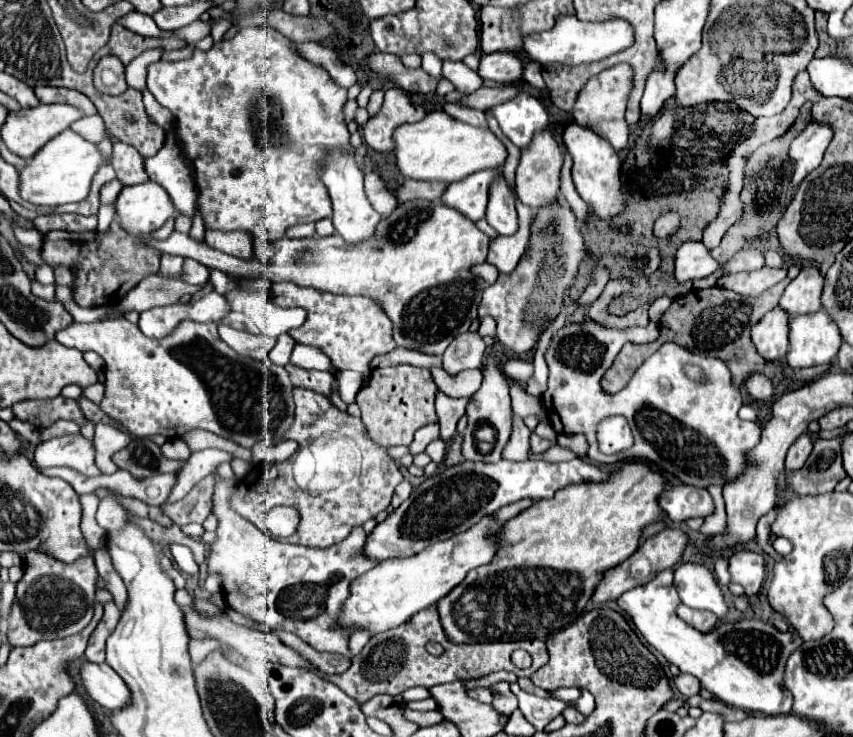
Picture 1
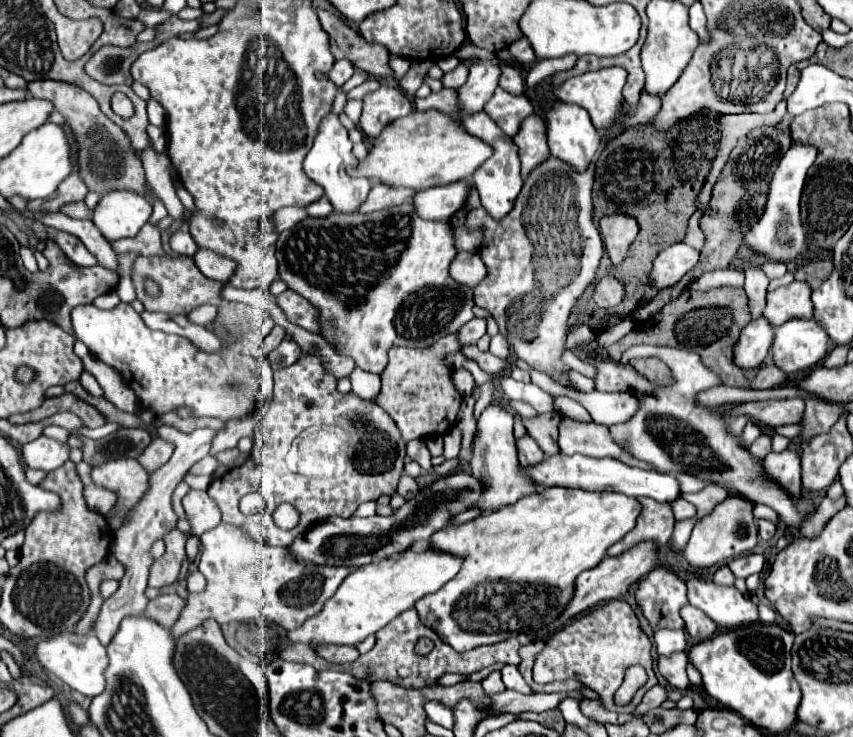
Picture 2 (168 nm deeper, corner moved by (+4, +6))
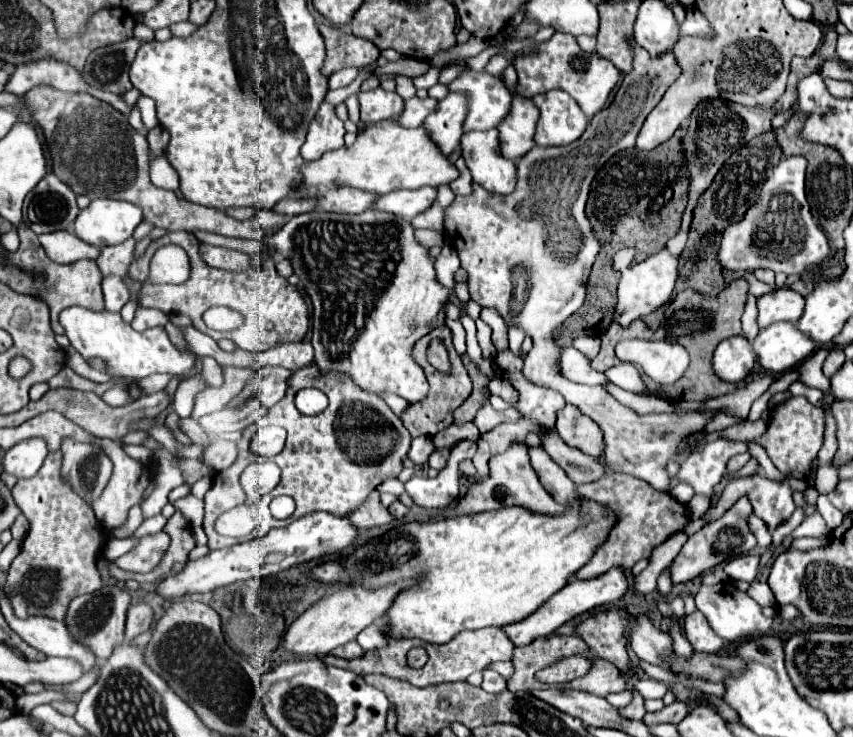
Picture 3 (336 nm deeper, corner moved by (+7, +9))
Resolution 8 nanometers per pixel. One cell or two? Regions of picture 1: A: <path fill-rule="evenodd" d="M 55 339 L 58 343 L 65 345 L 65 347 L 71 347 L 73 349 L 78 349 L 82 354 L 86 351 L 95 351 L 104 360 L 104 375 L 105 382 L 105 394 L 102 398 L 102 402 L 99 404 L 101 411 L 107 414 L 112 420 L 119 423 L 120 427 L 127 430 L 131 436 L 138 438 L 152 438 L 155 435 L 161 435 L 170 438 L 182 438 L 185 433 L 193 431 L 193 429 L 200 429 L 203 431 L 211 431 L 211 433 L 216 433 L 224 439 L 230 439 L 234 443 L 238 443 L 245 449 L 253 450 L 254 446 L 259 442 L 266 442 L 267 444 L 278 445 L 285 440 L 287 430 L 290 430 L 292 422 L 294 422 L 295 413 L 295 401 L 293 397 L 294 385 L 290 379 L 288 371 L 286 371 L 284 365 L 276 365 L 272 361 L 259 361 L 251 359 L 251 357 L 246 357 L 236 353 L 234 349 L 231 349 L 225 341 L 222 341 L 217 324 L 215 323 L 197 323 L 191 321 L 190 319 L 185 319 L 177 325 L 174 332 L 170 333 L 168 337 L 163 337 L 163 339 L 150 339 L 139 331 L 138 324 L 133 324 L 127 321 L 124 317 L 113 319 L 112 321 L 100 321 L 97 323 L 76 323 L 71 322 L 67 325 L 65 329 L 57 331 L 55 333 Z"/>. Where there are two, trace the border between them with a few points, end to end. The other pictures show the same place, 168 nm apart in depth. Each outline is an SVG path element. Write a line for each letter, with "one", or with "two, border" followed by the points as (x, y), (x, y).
A: one

